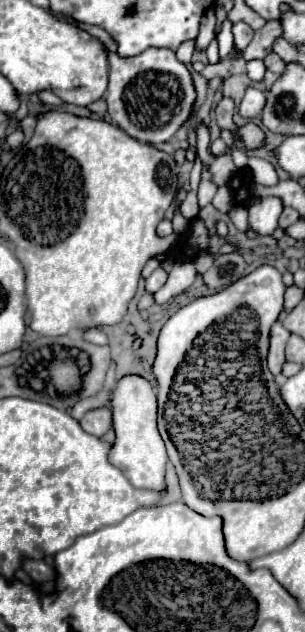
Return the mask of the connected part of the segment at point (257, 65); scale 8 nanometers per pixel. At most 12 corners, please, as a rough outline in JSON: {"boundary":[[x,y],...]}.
{"boundary":[[248,61],[248,77],[262,81],[266,67],[262,61]]}

